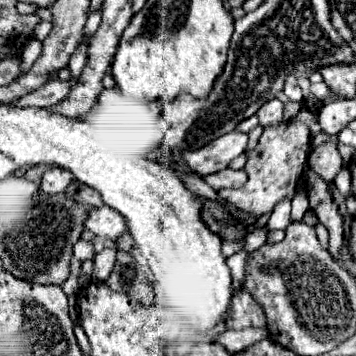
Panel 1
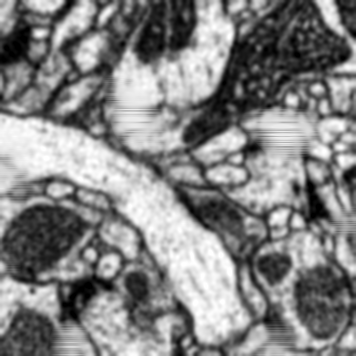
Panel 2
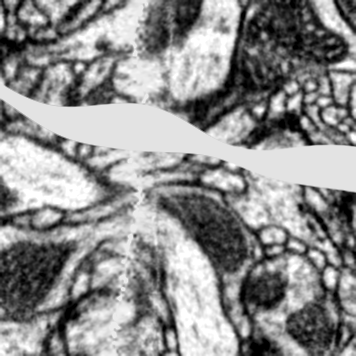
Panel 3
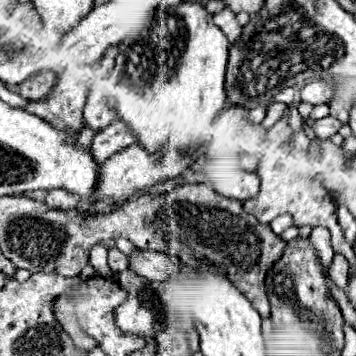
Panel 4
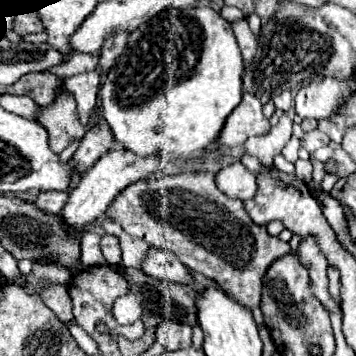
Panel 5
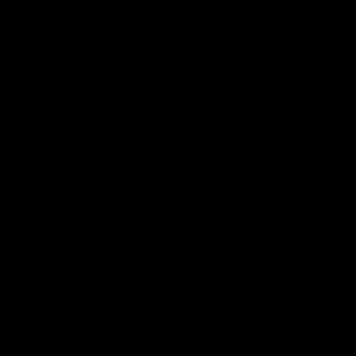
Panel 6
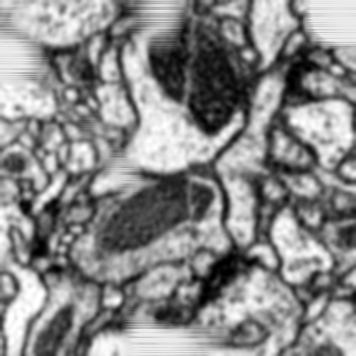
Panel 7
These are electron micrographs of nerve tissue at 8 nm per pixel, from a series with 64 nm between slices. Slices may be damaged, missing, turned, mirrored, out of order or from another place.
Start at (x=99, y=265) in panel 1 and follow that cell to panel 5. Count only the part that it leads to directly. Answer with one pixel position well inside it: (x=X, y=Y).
(x=110, y=244)

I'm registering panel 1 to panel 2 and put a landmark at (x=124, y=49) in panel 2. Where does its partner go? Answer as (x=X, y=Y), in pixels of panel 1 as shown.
(x=119, y=44)

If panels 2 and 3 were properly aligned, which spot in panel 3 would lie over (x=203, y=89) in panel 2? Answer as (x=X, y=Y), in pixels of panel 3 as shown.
(x=209, y=64)

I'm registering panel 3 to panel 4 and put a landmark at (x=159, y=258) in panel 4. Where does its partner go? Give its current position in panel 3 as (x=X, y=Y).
(x=144, y=242)

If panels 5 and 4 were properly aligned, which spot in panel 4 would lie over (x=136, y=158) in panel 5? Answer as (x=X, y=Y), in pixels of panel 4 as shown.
(x=147, y=162)

